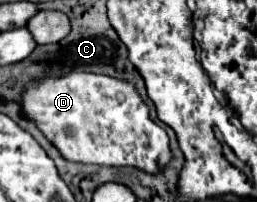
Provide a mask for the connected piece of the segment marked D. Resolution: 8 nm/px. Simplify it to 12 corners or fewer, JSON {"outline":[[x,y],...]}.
{"outline":[[33,79],[23,117],[71,163],[173,159],[135,83]]}

